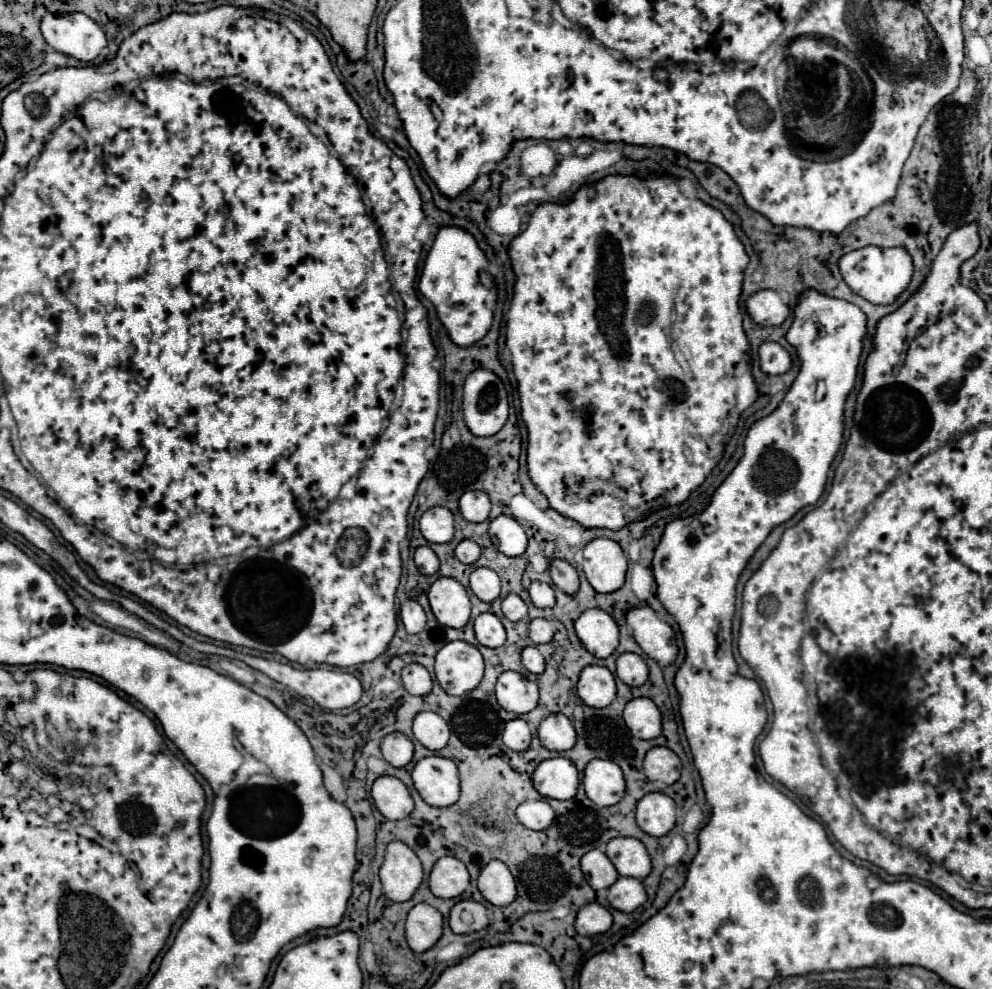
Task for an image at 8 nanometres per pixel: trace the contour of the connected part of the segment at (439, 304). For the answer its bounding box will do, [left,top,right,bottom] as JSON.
[421,227,497,347]

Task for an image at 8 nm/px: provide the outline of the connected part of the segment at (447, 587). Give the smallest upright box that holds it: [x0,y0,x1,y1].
[429,577,471,627]

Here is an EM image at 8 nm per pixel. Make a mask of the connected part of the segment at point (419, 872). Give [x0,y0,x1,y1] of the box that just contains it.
[379,841,423,901]

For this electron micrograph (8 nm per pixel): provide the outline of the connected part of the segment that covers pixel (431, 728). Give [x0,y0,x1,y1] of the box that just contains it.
[413,711,451,751]

